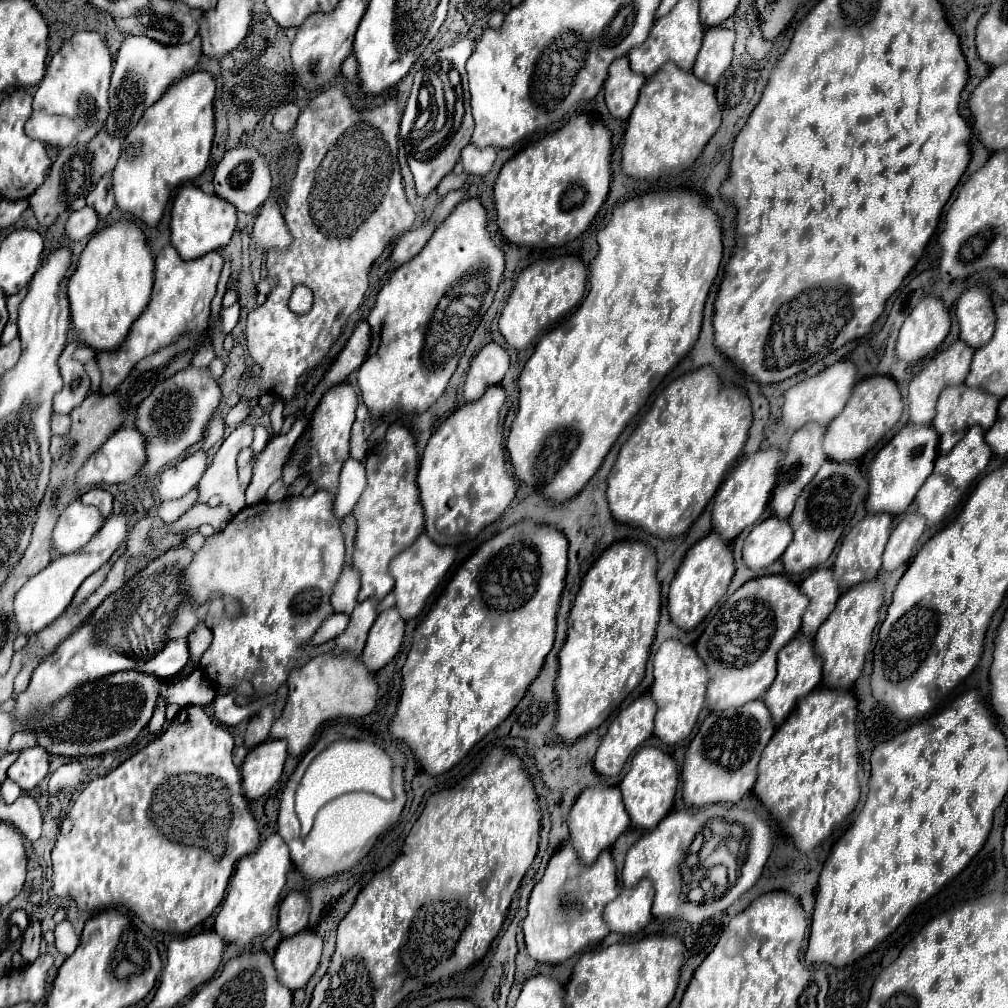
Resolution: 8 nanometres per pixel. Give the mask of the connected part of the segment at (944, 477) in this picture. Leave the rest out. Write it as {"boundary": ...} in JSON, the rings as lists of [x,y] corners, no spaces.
{"boundary":[[[979,425],[971,427],[951,453],[937,457],[931,477],[925,481],[925,485],[919,489],[915,497],[917,513],[927,519],[929,527],[939,525],[953,515],[957,505],[963,501],[963,497],[969,493],[971,485],[975,483],[975,477],[979,477],[979,473],[985,471],[989,459],[991,459],[991,447],[985,443],[983,429],[979,429]]]}

